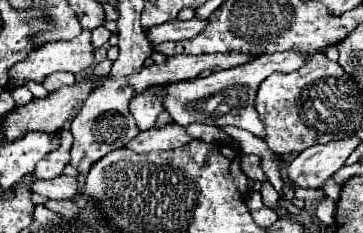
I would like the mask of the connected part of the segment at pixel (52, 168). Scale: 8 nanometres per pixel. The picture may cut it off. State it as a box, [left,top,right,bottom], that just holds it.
[34,129,72,179]

